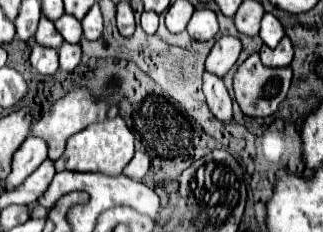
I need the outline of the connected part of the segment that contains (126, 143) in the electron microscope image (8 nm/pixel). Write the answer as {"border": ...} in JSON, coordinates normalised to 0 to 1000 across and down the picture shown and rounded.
{"border":[[[378,504],[328,513],[316,530],[291,530],[260,565],[235,573],[211,616],[198,668],[173,694],[173,737],[297,737],[322,754],[372,754],[378,728],[402,703],[415,668],[415,582],[384,530]]]}

